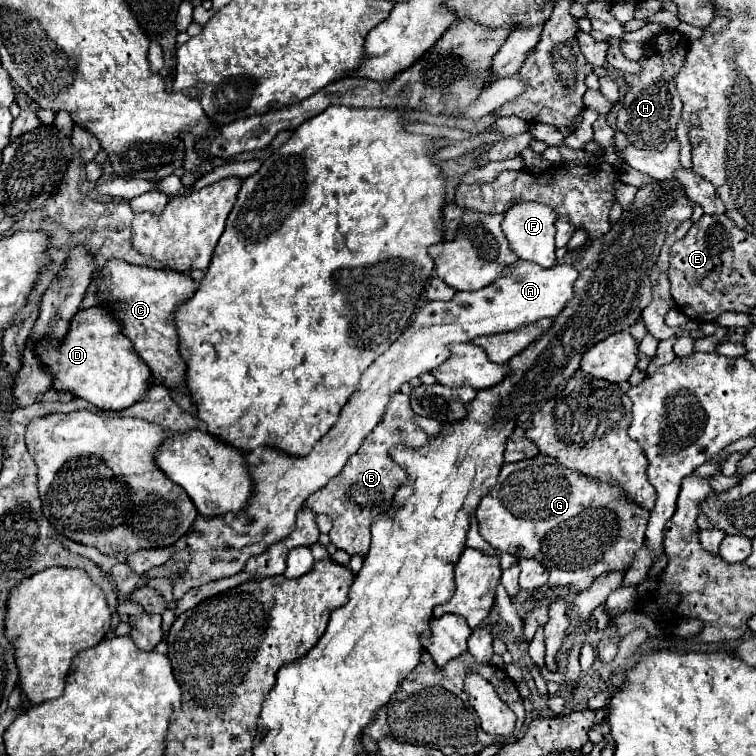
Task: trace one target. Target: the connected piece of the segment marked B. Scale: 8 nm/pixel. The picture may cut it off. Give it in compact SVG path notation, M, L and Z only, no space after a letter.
M402 392L392 394L380 426L376 426L376 430L372 430L372 434L364 438L360 450L350 458L350 462L342 468L342 472L306 500L306 506L312 508L312 512L330 516L332 530L328 536L336 548L342 548L348 554L360 554L360 556L368 554L370 524L378 514L382 514L392 506L394 492L398 490L398 486L406 482L406 472L390 460L388 450L398 444L422 446L426 442L428 442L428 434L414 424L410 396Z

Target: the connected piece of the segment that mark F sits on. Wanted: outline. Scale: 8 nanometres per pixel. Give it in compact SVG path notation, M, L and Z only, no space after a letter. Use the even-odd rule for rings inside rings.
M516 204L512 206L502 222L502 230L510 242L510 250L528 262L534 262L542 268L550 268L556 260L554 256L554 236L556 236L556 212L544 204Z

